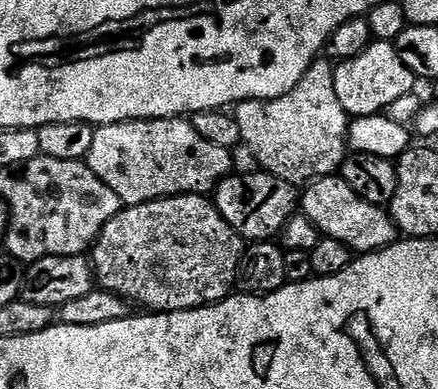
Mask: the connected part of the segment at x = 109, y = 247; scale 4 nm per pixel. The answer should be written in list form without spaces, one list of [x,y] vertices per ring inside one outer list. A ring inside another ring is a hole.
[[[177,194],[174,198],[158,198],[155,202],[145,202],[139,206],[128,206],[123,208],[119,214],[112,216],[108,224],[100,232],[100,236],[94,241],[92,247],[92,265],[97,285],[103,290],[112,292],[116,296],[126,299],[131,304],[139,302],[142,308],[150,312],[169,312],[172,310],[195,310],[197,306],[213,306],[224,298],[231,297],[235,289],[234,281],[238,265],[242,259],[244,241],[236,231],[229,226],[228,222],[217,210],[215,203],[209,197],[200,194]]]

